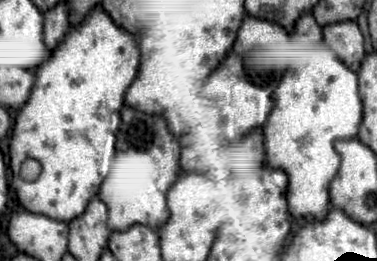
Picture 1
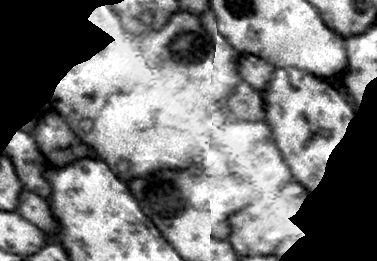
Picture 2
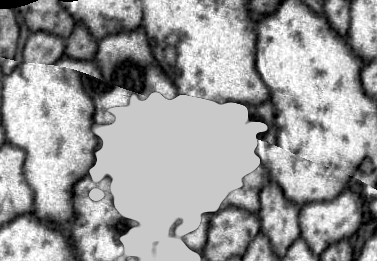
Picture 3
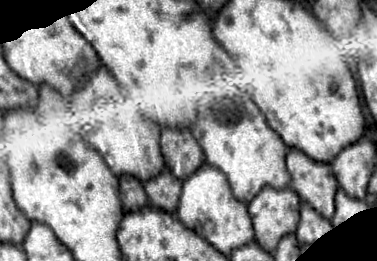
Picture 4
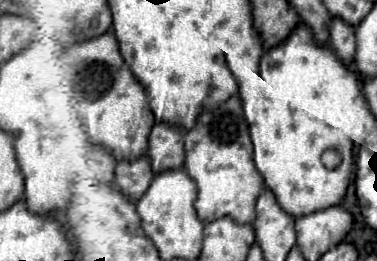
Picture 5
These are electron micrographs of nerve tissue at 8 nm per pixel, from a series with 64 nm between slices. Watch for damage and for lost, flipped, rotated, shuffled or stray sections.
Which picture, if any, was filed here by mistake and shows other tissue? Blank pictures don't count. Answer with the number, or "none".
none

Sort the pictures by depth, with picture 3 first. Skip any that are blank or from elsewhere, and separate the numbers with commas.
3, 1, 5, 4, 2

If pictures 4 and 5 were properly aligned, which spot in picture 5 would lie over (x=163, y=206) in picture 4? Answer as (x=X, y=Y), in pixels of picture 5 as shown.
(x=125, y=193)

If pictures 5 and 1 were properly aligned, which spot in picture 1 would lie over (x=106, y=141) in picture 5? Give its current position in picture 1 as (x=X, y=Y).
(x=248, y=129)

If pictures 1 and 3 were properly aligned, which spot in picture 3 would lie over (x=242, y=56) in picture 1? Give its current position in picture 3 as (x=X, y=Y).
(x=144, y=70)

